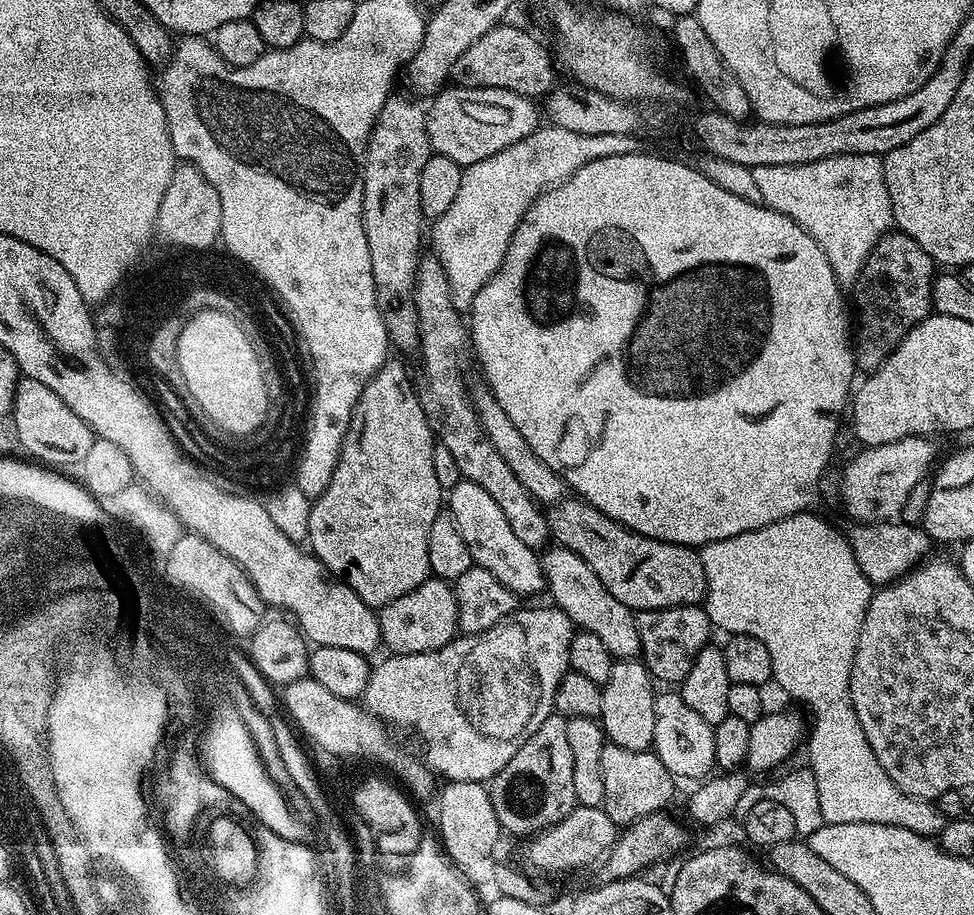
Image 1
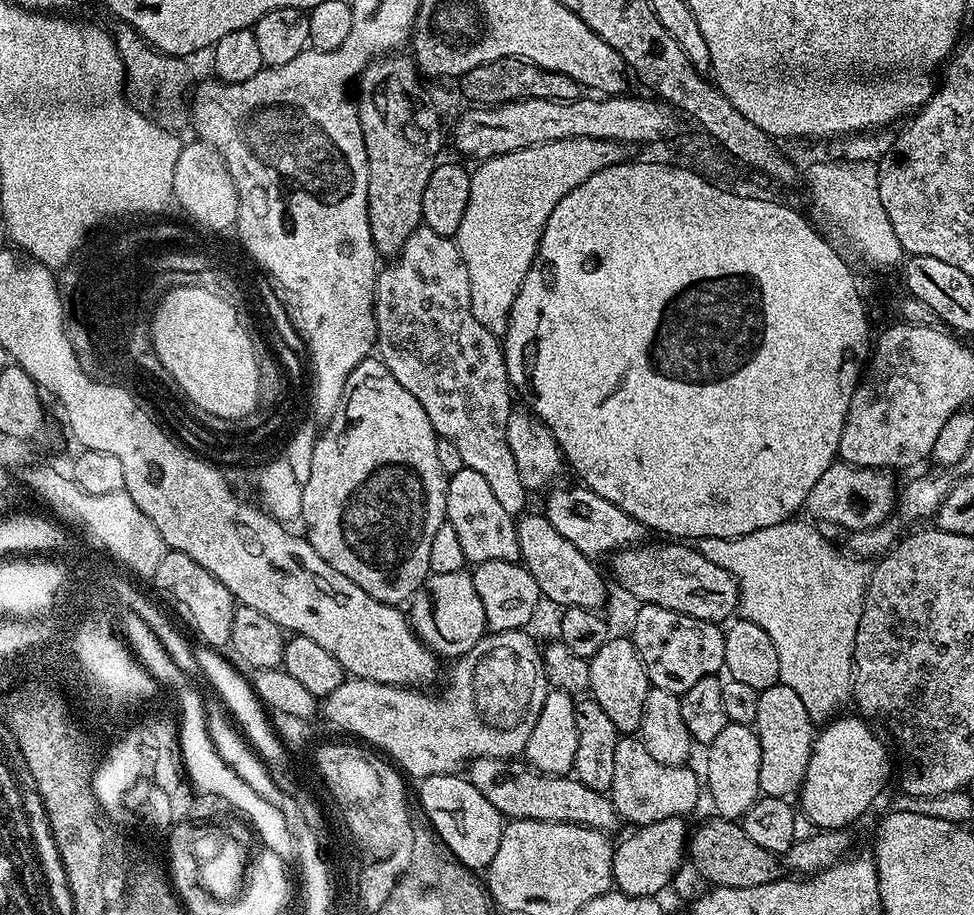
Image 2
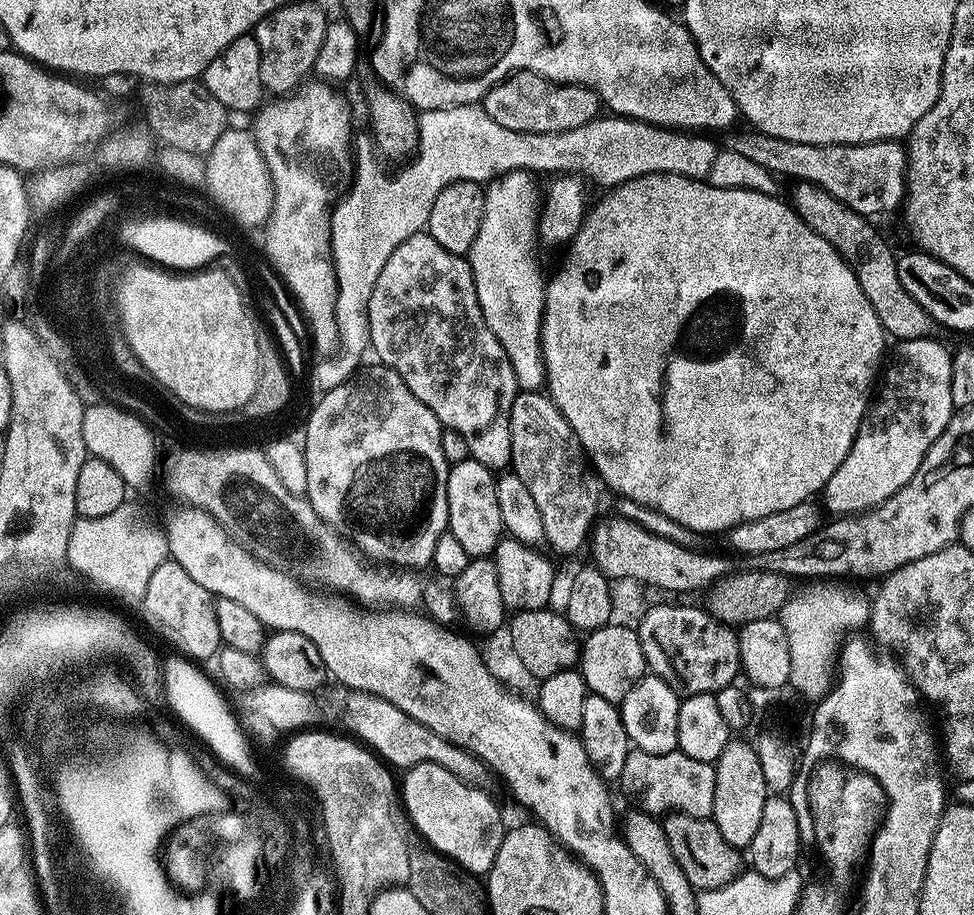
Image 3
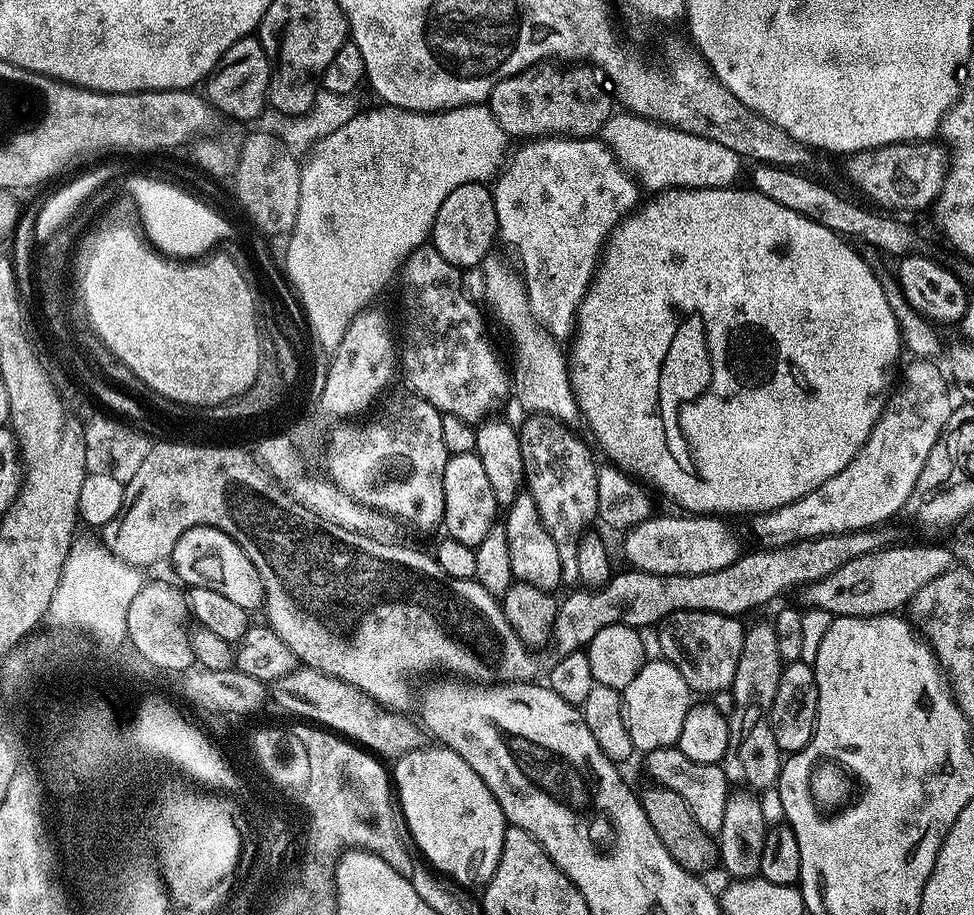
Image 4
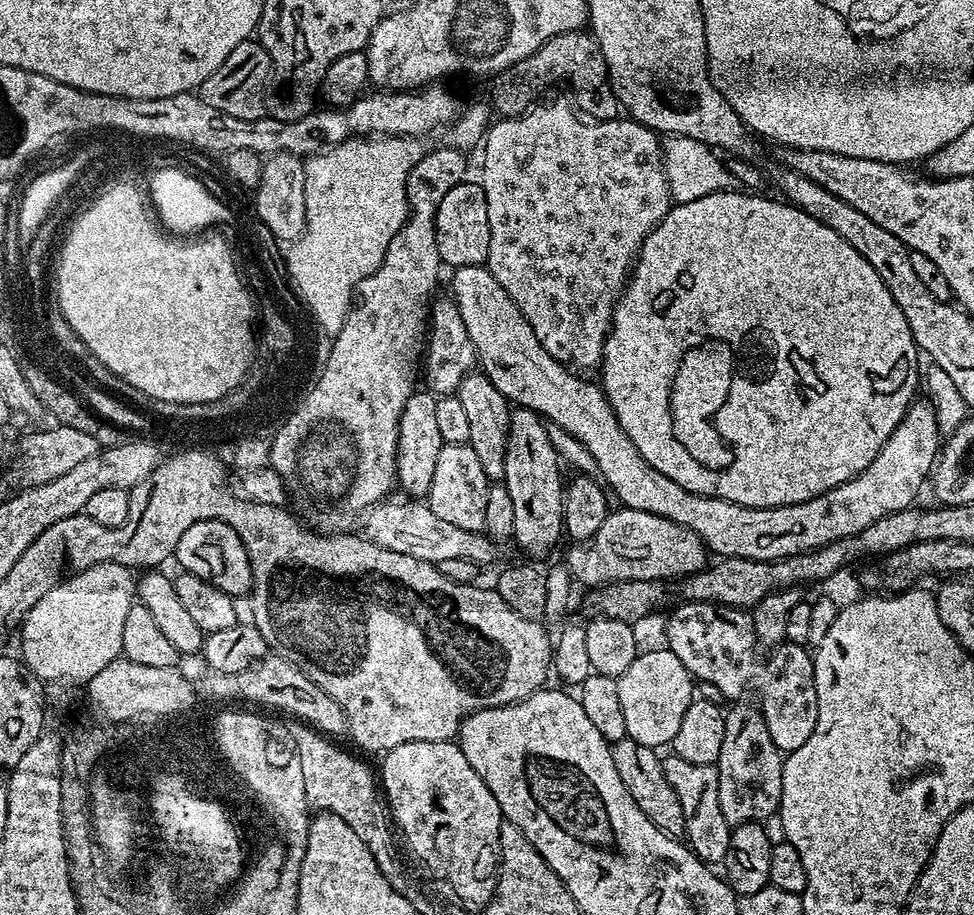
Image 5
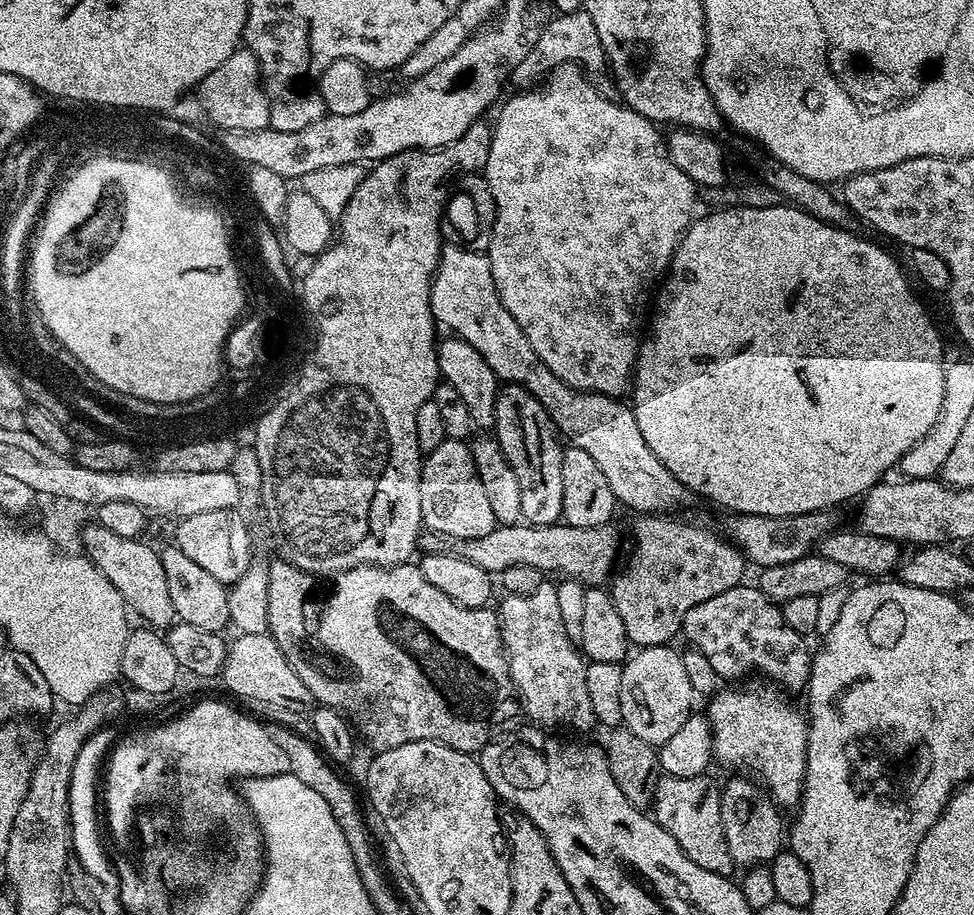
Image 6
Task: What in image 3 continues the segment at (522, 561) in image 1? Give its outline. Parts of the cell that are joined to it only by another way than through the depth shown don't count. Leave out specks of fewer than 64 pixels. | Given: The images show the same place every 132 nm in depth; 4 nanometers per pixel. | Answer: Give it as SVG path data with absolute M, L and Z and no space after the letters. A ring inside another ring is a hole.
M474 459L451 465L446 482L448 531L458 538L470 558L488 558L496 551L505 535L502 513L498 511L497 477L493 469Z

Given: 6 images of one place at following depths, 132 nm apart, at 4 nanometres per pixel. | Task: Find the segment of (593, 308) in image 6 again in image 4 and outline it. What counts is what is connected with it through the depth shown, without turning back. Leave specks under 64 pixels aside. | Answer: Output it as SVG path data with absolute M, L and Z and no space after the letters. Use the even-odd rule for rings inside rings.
M536 138L525 144L528 145L516 157L514 157L515 155L511 157L511 160L513 159L512 162L510 160L494 180L496 213L498 214L498 234L502 240L505 239L508 243L513 244L516 247L517 254L520 255L518 268L524 277L524 285L530 298L530 308L534 314L534 318L552 337L566 338L573 333L576 309L579 307L584 293L591 283L598 263L598 255L601 253L608 233L620 222L622 217L626 216L637 205L638 199L636 200L636 192L638 193L638 185L621 168L616 159L613 158L612 152L609 151L607 145L598 138Z

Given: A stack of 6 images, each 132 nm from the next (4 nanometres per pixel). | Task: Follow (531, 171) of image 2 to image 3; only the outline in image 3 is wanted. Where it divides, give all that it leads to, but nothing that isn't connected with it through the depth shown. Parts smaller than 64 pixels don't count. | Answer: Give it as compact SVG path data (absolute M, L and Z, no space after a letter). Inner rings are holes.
M519 170L487 181L482 226L478 226L478 238L474 238L474 246L466 257L472 268L482 318L486 318L490 334L502 342L502 350L506 350L506 358L510 358L510 366L514 366L517 389L526 392L541 391L546 384L544 356L540 350L546 272L544 276L536 257L542 213L542 196L540 200L536 180L533 173Z

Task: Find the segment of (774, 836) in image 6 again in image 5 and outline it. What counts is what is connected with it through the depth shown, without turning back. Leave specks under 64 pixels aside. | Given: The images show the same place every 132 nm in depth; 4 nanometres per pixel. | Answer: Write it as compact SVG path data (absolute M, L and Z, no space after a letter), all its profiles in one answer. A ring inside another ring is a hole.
M736 702L731 709L727 709L724 721L726 722L726 738L722 738L722 766L718 767L718 806L722 806L722 814L730 826L738 824L755 824L768 822L768 819L777 815L782 798L782 753L778 746L774 746L774 738L770 738L770 726L766 726L766 718L759 707L752 704Z

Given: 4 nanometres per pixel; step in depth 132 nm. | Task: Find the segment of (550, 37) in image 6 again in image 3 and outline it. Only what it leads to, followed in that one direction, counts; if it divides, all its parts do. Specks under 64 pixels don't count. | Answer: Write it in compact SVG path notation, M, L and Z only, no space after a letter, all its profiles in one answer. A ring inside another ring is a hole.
M513 72L484 95L482 107L494 122L519 132L565 132L601 115L602 105L594 90L580 84L557 84L536 72Z

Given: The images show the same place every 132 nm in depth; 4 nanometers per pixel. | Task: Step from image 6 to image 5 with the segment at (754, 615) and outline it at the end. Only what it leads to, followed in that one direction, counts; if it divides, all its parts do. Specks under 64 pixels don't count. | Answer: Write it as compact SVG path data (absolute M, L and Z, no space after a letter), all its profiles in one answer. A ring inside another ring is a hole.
M680 602L668 616L666 647L686 666L693 681L713 683L725 698L740 698L756 668L758 641L751 611L729 610L715 604ZM783 643L775 649L772 664L776 667L776 685L764 696L762 711L766 726L770 726L770 738L782 754L806 746L806 738L814 734L814 722L818 722L818 690L814 678L813 653L805 645Z

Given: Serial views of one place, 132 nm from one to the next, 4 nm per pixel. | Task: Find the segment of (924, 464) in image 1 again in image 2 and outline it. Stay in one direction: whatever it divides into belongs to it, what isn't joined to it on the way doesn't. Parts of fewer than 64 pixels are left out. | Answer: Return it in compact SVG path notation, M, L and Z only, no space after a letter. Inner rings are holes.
M837 462L830 465L826 474L814 482L814 490L806 498L804 508L809 517L828 524L848 528L849 533L877 528L893 515L898 504L898 484L891 480L887 471L878 468L854 468L850 464Z

